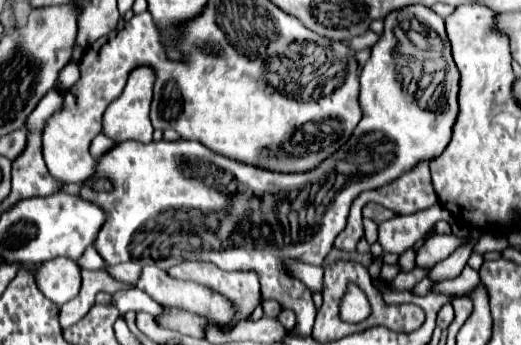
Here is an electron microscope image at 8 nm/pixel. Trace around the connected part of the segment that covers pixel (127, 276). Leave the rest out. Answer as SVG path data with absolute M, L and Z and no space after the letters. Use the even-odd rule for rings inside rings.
M117 264L117 266L105 266L105 270L113 276L113 278L117 278L117 280L121 280L121 282L131 282L131 284L137 284L137 280L139 280L139 272L141 272L141 266L139 264Z

